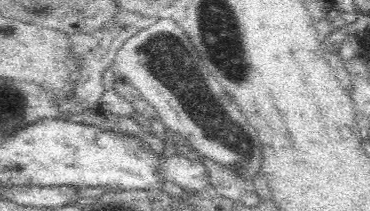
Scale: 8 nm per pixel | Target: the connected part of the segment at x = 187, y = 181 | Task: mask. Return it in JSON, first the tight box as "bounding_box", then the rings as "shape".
{"bounding_box":[161,151,212,192],"shape":[[[179,151],[177,155],[166,157],[161,162],[161,173],[165,180],[186,189],[202,192],[212,188],[212,182],[204,163],[191,154]]]}

